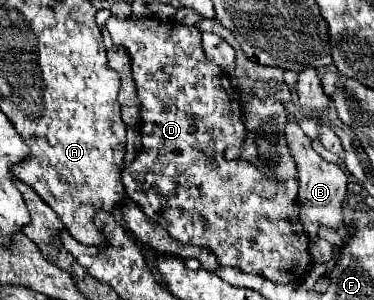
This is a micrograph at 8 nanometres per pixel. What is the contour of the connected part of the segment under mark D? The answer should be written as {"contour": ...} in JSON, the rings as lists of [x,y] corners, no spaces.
{"contour":[[[110,17],[106,21],[106,29],[110,31],[112,35],[112,41],[114,45],[122,47],[130,59],[132,59],[132,73],[134,73],[134,83],[136,83],[136,91],[138,91],[138,97],[140,97],[140,135],[142,135],[142,149],[138,153],[138,157],[122,171],[122,183],[124,183],[124,189],[128,193],[128,197],[152,219],[156,221],[158,225],[162,225],[176,241],[180,243],[190,243],[190,245],[200,245],[200,247],[206,247],[210,249],[220,265],[232,265],[232,267],[240,267],[242,271],[246,273],[256,273],[256,275],[262,275],[274,283],[300,283],[308,265],[312,263],[310,259],[310,253],[308,253],[308,237],[304,233],[302,223],[300,223],[300,206],[296,197],[298,197],[298,179],[290,179],[286,183],[276,183],[268,177],[264,177],[260,171],[256,173],[256,167],[254,165],[248,165],[246,161],[242,161],[240,157],[236,159],[230,159],[226,155],[226,149],[240,149],[242,147],[242,141],[246,137],[246,129],[244,129],[244,123],[240,119],[240,97],[238,93],[232,89],[230,85],[230,79],[228,75],[218,67],[214,65],[212,61],[208,61],[204,57],[204,51],[202,51],[202,31],[198,27],[186,27],[186,25],[180,25],[176,21],[162,21],[158,17],[142,17],[142,19],[120,19],[120,17]]]}

